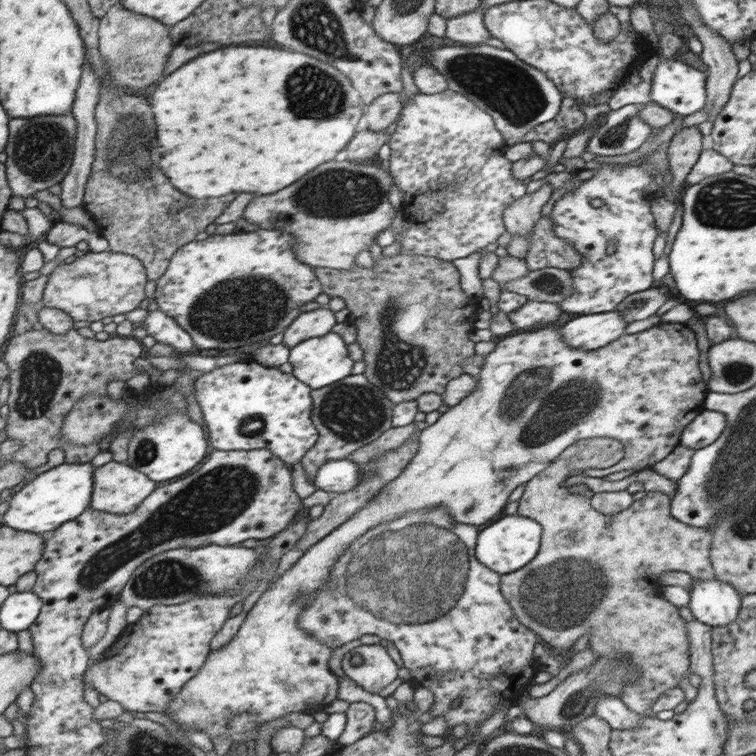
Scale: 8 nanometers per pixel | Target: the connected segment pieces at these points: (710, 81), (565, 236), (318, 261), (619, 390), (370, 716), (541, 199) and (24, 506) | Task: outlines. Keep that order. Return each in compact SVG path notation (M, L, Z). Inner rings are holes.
M689 1L683 3L680 7L680 16L682 21L688 25L691 34L697 37L697 40L701 43L701 48L703 49L699 55L703 64L707 67L705 86L706 105L703 107L703 111L707 113L707 121L712 123L715 121L715 117L719 115L719 111L723 109L725 102L727 102L731 87L737 79L738 62L730 50L730 45L725 41L725 39L717 35L717 32L713 31L711 28L707 28L706 24L699 21L699 18L701 17L695 13L695 9L693 9L693 5L691 5Z
M665 143L660 144L652 153L649 153L649 155L644 157L647 158L647 161L639 163L639 166L631 166L630 164L635 163L635 161L630 161L623 164L611 164L611 167L609 166L609 164L607 164L603 165L603 167L593 169L597 172L593 175L593 177L581 182L578 188L575 188L573 191L567 191L567 193L564 193L562 197L555 201L549 214L549 219L552 222L552 229L555 232L555 236L559 236L563 240L566 240L568 244L571 244L571 248L574 248L575 252L577 252L577 254L579 254L582 259L582 264L580 264L579 268L569 270L572 280L572 293L571 296L566 296L562 299L561 302L558 302L557 306L562 310L562 312L571 312L571 314L575 312L575 314L583 315L587 313L609 312L611 310L614 310L626 296L633 295L634 292L641 292L642 290L649 288L649 284L651 284L651 268L654 268L651 246L653 246L653 240L655 240L655 236L657 236L657 234L655 234L655 224L653 224L653 216L649 214L649 202L641 202L641 194L645 194L645 192L643 192L643 188L645 188L647 184L651 184L652 181L655 181L653 175L647 174L647 172L645 172L647 168L655 168L655 170L658 170L661 174L663 174L663 170L668 170L666 146L667 144ZM590 198L600 198L603 201L603 205L601 205L599 208L591 207L591 205L589 205ZM609 240L614 240L615 250L613 250L613 254L607 256L607 254L605 254L605 248Z
M331 160L323 163L323 168L315 168L315 172L299 178L299 184L291 184L291 188L253 198L241 217L259 224L259 228L295 236L295 256L312 267L350 270L355 266L355 256L367 250L395 216L393 206L387 200L381 202L389 186L391 176L381 167L369 166L369 162Z
M657 323L656 325L647 328L641 332L626 334L613 339L605 346L596 348L595 350L583 350L582 348L570 348L562 341L561 327L556 328L551 324L546 324L541 328L535 328L529 331L520 331L506 335L497 343L491 352L483 357L482 367L476 375L476 387L465 397L461 402L455 404L455 406L449 407L444 413L441 413L438 419L431 425L427 425L424 429L417 431L418 433L418 451L415 453L413 459L407 464L407 468L403 468L403 472L400 476L397 476L391 483L389 483L383 490L375 496L375 499L371 499L369 503L362 506L362 510L357 515L351 516L346 523L341 524L338 528L335 528L325 538L319 540L319 542L313 544L311 547L307 547L303 554L285 571L282 575L278 576L277 582L271 584L271 588L267 588L248 613L245 615L243 622L240 622L237 632L229 638L223 647L216 651L209 652L209 658L205 660L201 667L198 668L197 674L189 680L181 688L177 695L166 704L166 709L162 712L165 716L169 717L169 720L176 722L181 729L195 729L206 734L210 739L216 736L227 736L227 740L231 740L232 748L235 748L237 744L241 742L249 742L249 740L257 740L257 729L261 724L269 722L269 720L275 720L275 718L283 718L291 712L304 712L315 713L323 711L325 706L335 700L335 694L337 692L337 678L329 672L327 668L327 660L331 656L331 647L318 641L315 637L308 635L299 626L300 612L304 610L304 601L317 593L319 589L325 586L325 580L328 580L328 574L331 566L335 564L335 560L341 556L341 553L345 548L357 540L361 534L365 534L368 530L371 530L379 525L385 523L391 523L407 513L413 513L415 511L421 511L422 508L427 506L445 506L448 509L449 516L452 521L460 524L467 524L472 526L479 526L489 522L491 518L495 518L498 512L501 512L501 508L508 504L508 497L515 488L519 485L525 485L529 480L534 479L535 476L541 471L545 471L551 467L559 456L571 444L581 439L604 437L611 438L619 441L623 444L624 458L619 460L614 466L607 469L591 470L586 469L582 471L584 477L599 476L606 477L609 474L615 472L621 472L624 470L641 471L642 469L652 468L659 460L666 459L666 457L673 451L673 446L677 444L679 440L679 434L682 434L686 428L686 424L693 420L695 414L699 414L701 410L701 400L703 400L703 386L697 386L701 382L701 372L697 368L697 346L695 346L695 335L693 331L689 329L683 323Z
M366 702L348 703L345 730L333 743L333 749L350 746L360 738L369 735L373 731L374 712L373 707Z
M548 182L531 193L526 193L519 200L504 208L504 220L507 232L511 235L531 234L534 222L541 217L541 208L551 196L552 188Z
M90 463L62 465L43 472L31 480L10 500L3 525L21 532L51 534L63 524L79 519L92 506L95 489L95 466Z

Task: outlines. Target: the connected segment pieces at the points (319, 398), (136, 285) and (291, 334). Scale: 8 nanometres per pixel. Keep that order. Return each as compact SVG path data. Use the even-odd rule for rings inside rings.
M363 373L346 376L330 386L313 390L313 397L313 423L318 438L301 460L309 483L313 482L321 465L334 459L347 459L357 448L373 442L384 430L391 428L390 418L395 405L377 387L367 382Z
M87 252L72 263L59 264L48 277L42 301L49 308L68 312L75 322L97 322L107 316L127 314L147 298L148 274L139 257L129 253Z
M327 306L299 313L286 331L282 332L283 346L290 349L304 340L327 334L336 323L333 313Z

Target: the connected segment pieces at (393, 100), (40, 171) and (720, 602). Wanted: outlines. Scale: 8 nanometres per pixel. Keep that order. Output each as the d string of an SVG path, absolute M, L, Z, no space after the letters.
M388 92L374 98L365 107L367 129L372 131L383 131L389 124L395 122L401 111L400 93Z
M74 115L37 118L11 118L10 142L6 146L6 171L14 196L26 198L35 192L61 184L67 176L76 153L78 122Z
M715 578L695 580L688 594L687 608L692 616L710 628L734 622L741 610L741 594Z

